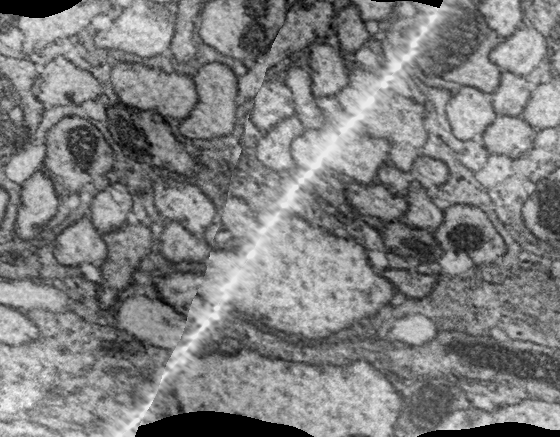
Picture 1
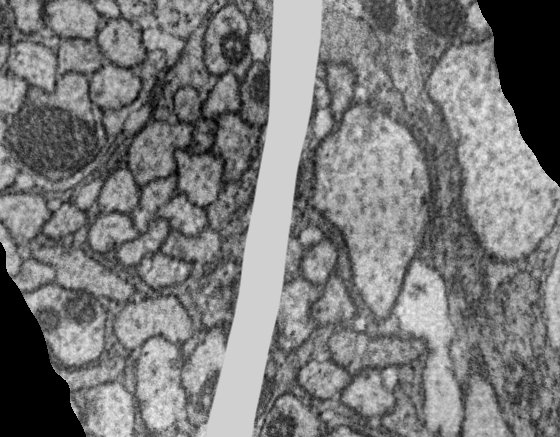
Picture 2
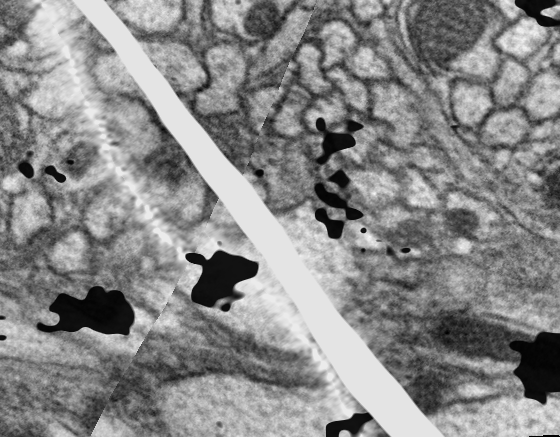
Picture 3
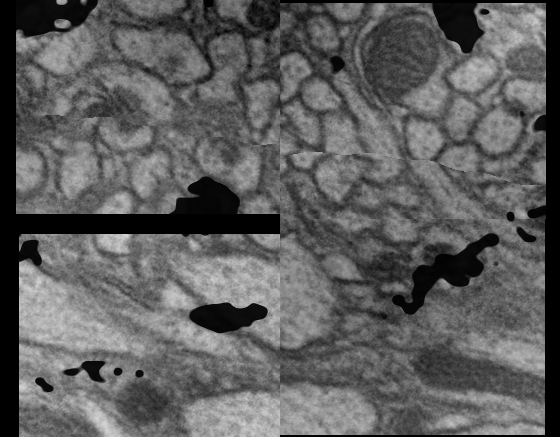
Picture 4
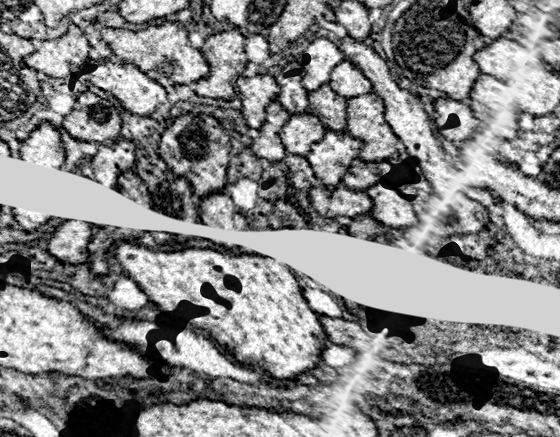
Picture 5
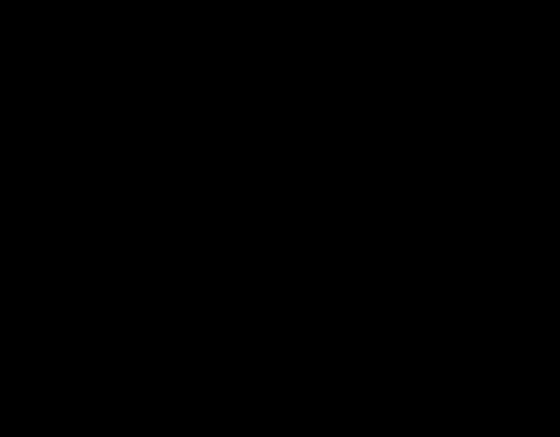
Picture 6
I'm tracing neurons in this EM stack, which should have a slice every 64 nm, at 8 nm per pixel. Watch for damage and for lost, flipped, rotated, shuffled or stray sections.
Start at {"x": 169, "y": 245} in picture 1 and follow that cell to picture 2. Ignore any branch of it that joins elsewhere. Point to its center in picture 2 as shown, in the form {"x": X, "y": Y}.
{"x": 333, "y": 305}

